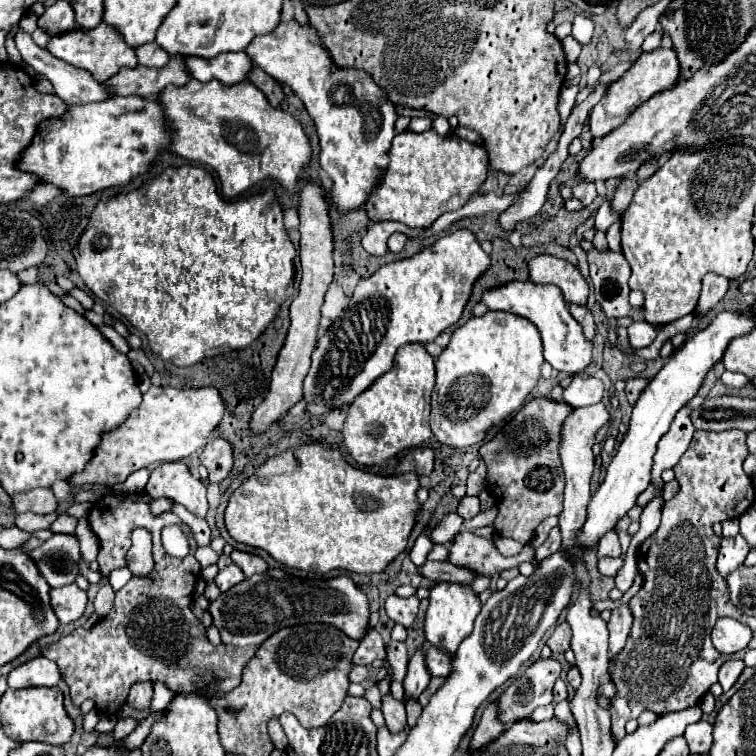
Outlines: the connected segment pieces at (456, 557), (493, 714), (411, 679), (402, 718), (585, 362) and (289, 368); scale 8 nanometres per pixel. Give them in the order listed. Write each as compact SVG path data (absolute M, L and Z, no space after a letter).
M461 532L453 540L451 554L449 554L451 564L471 568L471 572L475 572L477 576L487 576L487 578L493 578L503 570L515 568L521 562L533 562L533 558L535 558L535 548L531 544L523 546L523 550L517 556L505 558L495 548L491 538L481 538L471 532Z
M493 700L485 708L485 712L483 712L475 732L473 732L473 738L471 738L471 744L469 744L469 752L479 752L479 748L485 748L487 744L491 744L491 740L495 740L495 736L501 736L505 732L507 724L503 724L499 720L497 702L499 700Z
M417 650L411 660L409 660L409 672L403 680L403 688L405 688L405 698L403 700L417 700L421 696L421 692L427 688L431 676L427 672L427 666L425 666L425 656L423 656L423 650Z
M385 694L381 698L381 712L385 716L385 724L391 732L407 730L407 716L405 716L405 704L401 700L395 700L391 694Z
M511 282L511 284L503 284L499 288L493 288L491 292L485 292L481 302L489 310L511 312L511 314L527 318L531 324L535 324L535 328L539 330L541 340L543 340L543 356L557 372L575 376L577 372L581 372L583 368L589 366L593 344L583 336L579 322L569 314L563 294L557 286L549 286L549 284L541 286L535 282Z
M307 180L301 190L299 190L299 258L301 258L301 268L303 268L303 278L299 284L299 294L289 306L289 316L291 316L291 326L285 338L285 344L277 356L277 362L271 372L271 384L265 400L255 408L251 420L249 420L249 430L253 434L263 434L271 428L271 424L279 422L289 408L293 408L301 400L301 390L303 390L303 378L307 376L307 370L311 366L311 352L315 350L317 344L317 326L319 326L319 316L321 316L321 304L323 296L333 282L333 234L331 234L331 224L329 224L329 210L323 198L323 192L315 180Z

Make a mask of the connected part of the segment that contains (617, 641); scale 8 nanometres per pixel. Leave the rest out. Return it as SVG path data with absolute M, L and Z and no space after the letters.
M617 606L611 610L611 620L607 622L609 628L609 662L617 658L617 654L623 650L623 644L629 636L633 624L633 614L629 606Z

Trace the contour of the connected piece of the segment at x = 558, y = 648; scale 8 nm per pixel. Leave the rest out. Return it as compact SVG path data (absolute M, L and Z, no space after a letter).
M561 622L561 624L553 630L553 634L549 636L547 646L549 646L553 652L565 652L565 650L569 648L569 644L571 644L571 628L569 628L567 622Z

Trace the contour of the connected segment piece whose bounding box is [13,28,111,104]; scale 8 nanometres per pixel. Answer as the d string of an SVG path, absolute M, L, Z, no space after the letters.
M17 28L13 40L15 40L15 46L17 46L17 50L21 52L23 60L25 60L25 62L35 70L35 72L43 74L43 76L53 84L55 94L57 94L65 104L87 104L87 102L99 102L99 100L107 100L107 98L111 96L111 94L105 90L105 86L103 86L101 82L93 80L93 76L91 76L89 72L79 70L79 68L73 68L71 64L67 64L67 62L63 62L63 60L51 56L49 50L39 48L39 46L33 42L31 34L27 34L23 28Z

